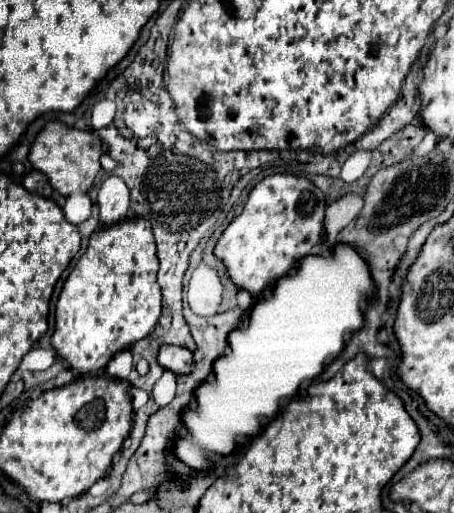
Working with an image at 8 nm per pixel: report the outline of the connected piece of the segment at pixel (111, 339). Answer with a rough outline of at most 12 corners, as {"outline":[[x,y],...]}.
{"outline":[[148,220],[100,226],[52,346],[100,372],[162,310]]}

